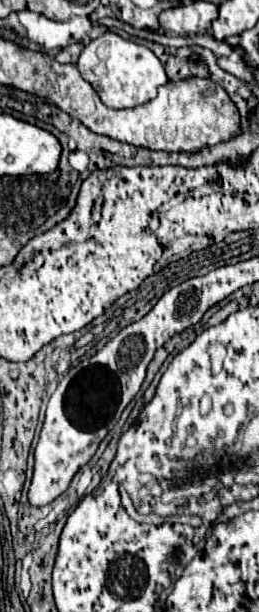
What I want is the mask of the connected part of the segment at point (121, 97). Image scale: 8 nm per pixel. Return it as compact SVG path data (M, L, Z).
M111 31L85 45L85 49L79 55L77 69L79 65L81 65L81 77L87 83L91 83L91 87L97 91L101 101L111 109L129 109L143 105L155 99L157 89L167 83L165 67L151 49L127 41Z

